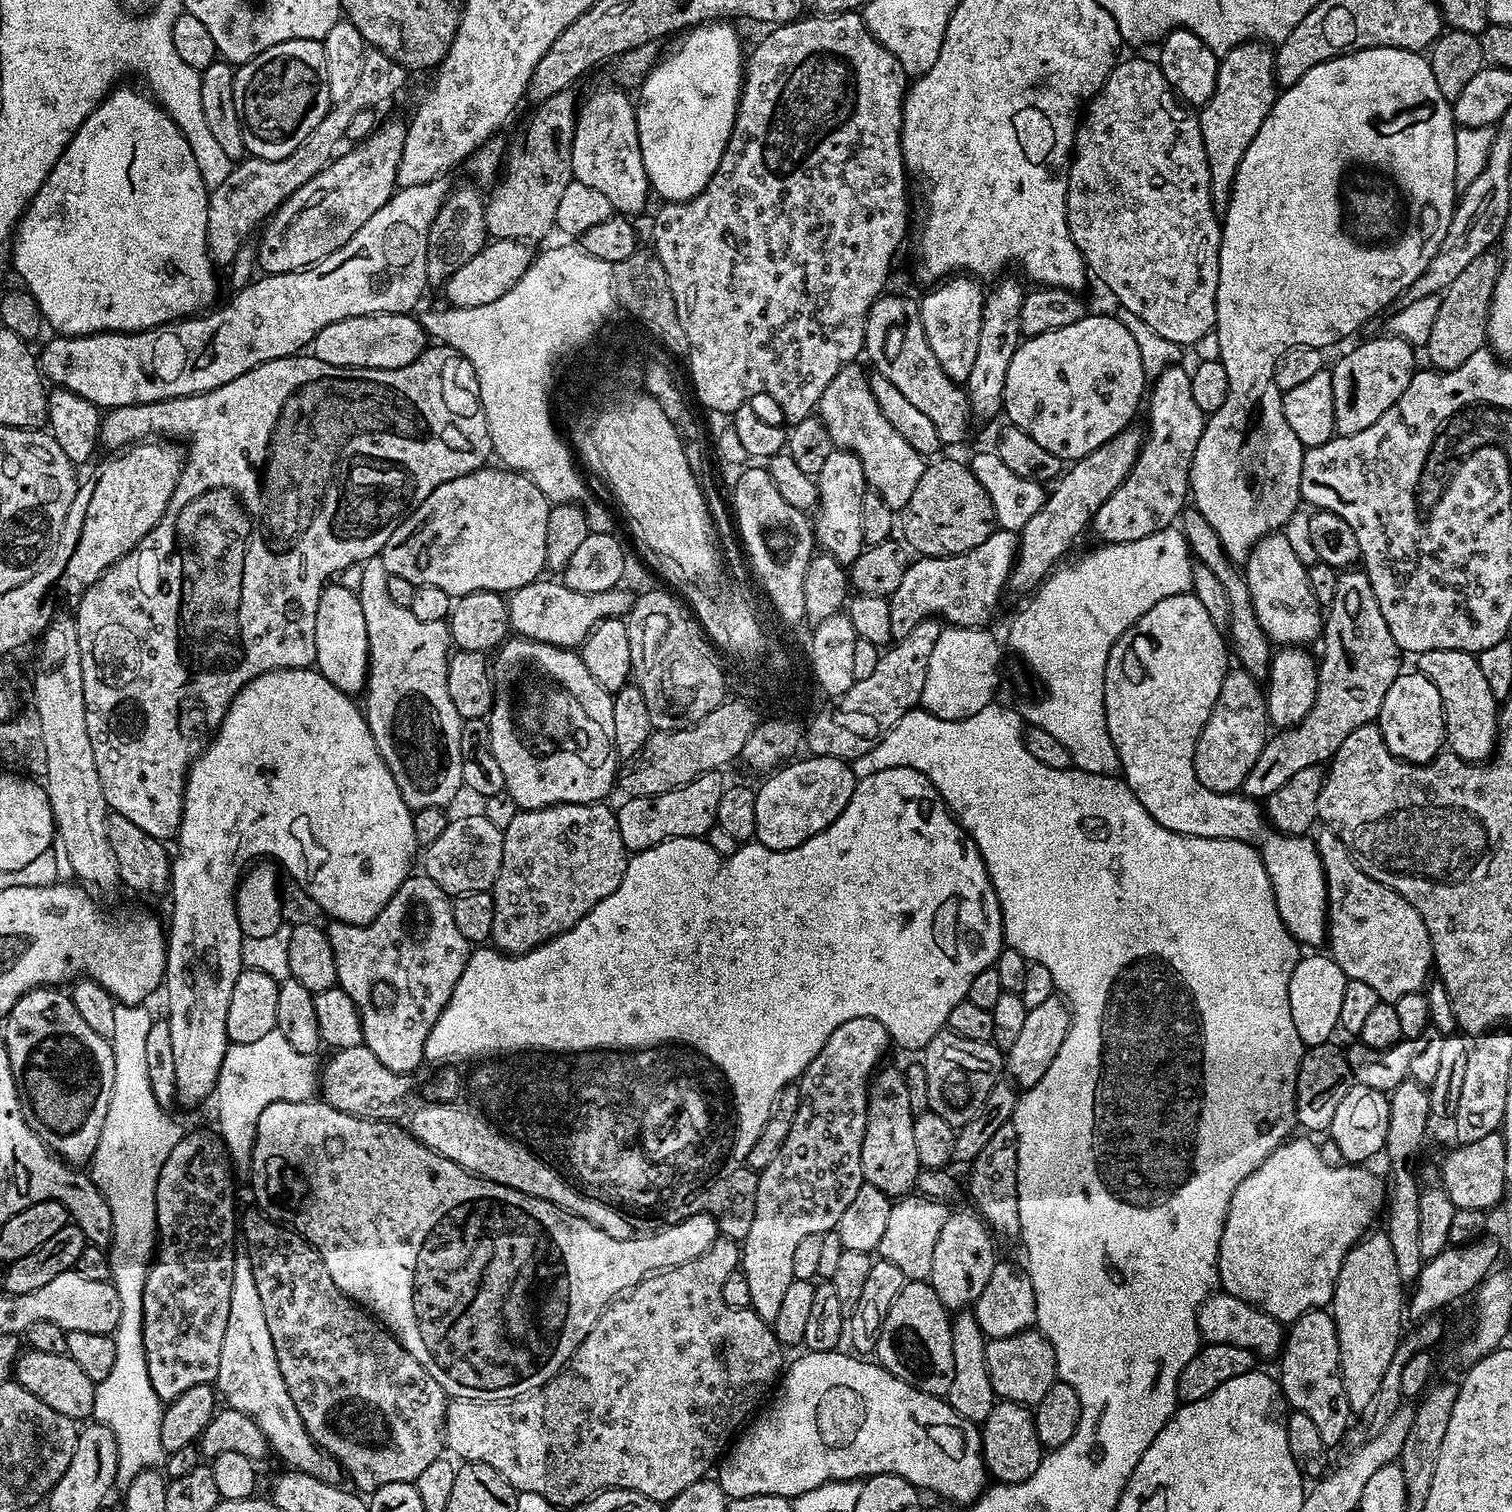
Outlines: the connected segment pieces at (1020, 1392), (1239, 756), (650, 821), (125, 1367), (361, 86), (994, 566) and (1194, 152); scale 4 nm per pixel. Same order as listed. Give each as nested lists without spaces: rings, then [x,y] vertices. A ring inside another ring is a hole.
[[[1029,1330],[1010,1334],[1010,1338],[988,1340],[985,1343],[986,1370],[990,1374],[990,1386],[994,1386],[1000,1400],[1009,1400],[1015,1404],[1034,1406],[1042,1402],[1046,1390],[1058,1378],[1054,1346],[1039,1330]]]
[[[1233,669],[1224,675],[1218,701],[1214,702],[1214,710],[1210,710],[1210,718],[1206,718],[1206,726],[1198,738],[1194,754],[1194,770],[1198,774],[1198,782],[1202,782],[1206,790],[1214,790],[1225,796],[1241,789],[1239,787],[1260,756],[1263,757],[1268,739],[1266,728],[1269,725],[1265,699],[1252,687],[1253,677],[1244,669]]]
[[[719,771],[707,772],[666,794],[625,799],[625,804],[616,812],[616,821],[618,830],[622,830],[622,842],[629,853],[641,852],[655,844],[661,844],[663,840],[673,840],[679,836],[707,837],[709,830],[715,825],[718,802],[726,787],[726,780],[720,775]]]
[[[117,1003],[114,1010],[114,1034],[110,1041],[114,1054],[114,1090],[110,1090],[110,1106],[106,1106],[106,1122],[102,1122],[102,1134],[98,1138],[96,1152],[90,1161],[90,1175],[98,1190],[110,1206],[112,1219],[112,1242],[107,1249],[110,1262],[111,1284],[118,1290],[120,1317],[115,1332],[111,1333],[114,1342],[114,1367],[110,1374],[95,1385],[94,1408],[92,1416],[95,1423],[105,1424],[118,1442],[118,1466],[116,1467],[116,1484],[126,1486],[142,1470],[159,1469],[165,1463],[166,1453],[162,1446],[162,1414],[165,1405],[154,1394],[150,1386],[150,1374],[146,1362],[146,1346],[142,1342],[142,1290],[146,1286],[146,1274],[154,1263],[156,1254],[156,1187],[158,1174],[170,1150],[174,1150],[178,1139],[176,1124],[169,1113],[159,1106],[150,1086],[149,1066],[145,1059],[145,1043],[154,1019],[153,1013],[147,1012],[144,1004]]]
[[[367,49],[363,56],[360,75],[351,93],[344,100],[329,107],[320,124],[298,146],[298,149],[282,159],[270,160],[247,157],[239,161],[233,167],[229,177],[220,186],[209,191],[207,202],[207,244],[213,263],[218,266],[221,266],[220,264],[230,266],[240,249],[247,243],[246,238],[256,224],[259,223],[258,225],[261,225],[264,221],[267,221],[272,213],[284,204],[286,198],[290,198],[290,194],[294,194],[294,190],[298,190],[298,186],[306,186],[306,182],[310,182],[310,178],[314,178],[314,174],[320,173],[328,165],[329,161],[335,157],[339,149],[338,142],[340,140],[343,141],[347,137],[351,119],[358,114],[358,111],[366,108],[378,108],[378,105],[392,99],[403,88],[406,78],[408,78],[407,69],[403,68],[400,63],[394,62],[392,58],[382,54],[381,51]]]
[[[994,530],[986,542],[974,546],[974,550],[957,556],[926,556],[909,563],[898,590],[888,600],[890,606],[890,630],[893,641],[906,638],[918,622],[939,618],[949,625],[978,628],[987,625],[987,620],[996,612],[1008,577],[1016,563],[1018,536],[1014,532]]]
[[[1121,59],[1100,91],[1092,97],[1076,129],[1074,155],[1068,170],[1068,229],[1074,246],[1084,256],[1088,271],[1096,276],[1112,291],[1119,307],[1136,314],[1146,322],[1155,334],[1181,346],[1195,346],[1198,338],[1216,327],[1216,295],[1218,294],[1218,274],[1220,273],[1220,230],[1222,224],[1211,204],[1210,166],[1207,164],[1206,150],[1203,148],[1202,130],[1199,129],[1199,115],[1168,84],[1159,63],[1152,60]]]

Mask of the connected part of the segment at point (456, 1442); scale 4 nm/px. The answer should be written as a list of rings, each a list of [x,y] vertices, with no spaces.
[[[717,1235],[710,1250],[706,1250],[698,1258],[682,1262],[673,1268],[666,1268],[662,1272],[651,1273],[631,1290],[613,1300],[600,1315],[598,1322],[594,1322],[590,1334],[586,1334],[586,1338],[578,1346],[575,1354],[569,1358],[563,1370],[550,1382],[535,1388],[533,1392],[509,1400],[449,1399],[448,1409],[444,1415],[444,1443],[447,1451],[452,1451],[453,1457],[461,1456],[459,1458],[461,1461],[485,1464],[498,1470],[498,1474],[502,1474],[502,1478],[506,1478],[506,1482],[510,1482],[517,1492],[542,1494],[546,1502],[554,1502],[562,1510],[575,1509],[577,1504],[589,1500],[591,1496],[606,1488],[629,1488],[631,1492],[656,1500],[662,1506],[667,1505],[669,1500],[682,1494],[686,1486],[694,1486],[694,1482],[709,1475],[708,1467],[712,1463],[713,1467],[721,1459],[722,1453],[729,1447],[738,1429],[757,1411],[756,1403],[760,1399],[763,1401],[769,1395],[768,1387],[775,1380],[777,1383],[786,1364],[786,1359],[784,1360],[783,1354],[780,1353],[783,1352],[782,1345],[776,1340],[776,1334],[772,1331],[769,1321],[758,1318],[758,1314],[751,1308],[726,1306],[722,1298],[722,1286],[726,1283],[726,1278],[730,1278],[730,1274],[737,1271],[741,1264],[741,1245],[728,1236]]]

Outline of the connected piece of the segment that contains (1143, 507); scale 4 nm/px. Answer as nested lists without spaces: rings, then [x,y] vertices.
[[[1179,363],[1171,365],[1151,381],[1150,395],[1146,400],[1148,432],[1146,428],[1146,435],[1140,445],[1140,453],[1130,474],[1122,482],[1122,486],[1118,486],[1118,490],[1114,490],[1114,494],[1110,494],[1106,502],[1102,502],[1102,506],[1092,517],[1090,528],[1093,533],[1096,531],[1096,536],[1100,539],[1097,541],[1104,544],[1125,544],[1134,542],[1138,538],[1146,538],[1158,530],[1173,527],[1186,507],[1186,501],[1190,496],[1188,471],[1192,465],[1194,450],[1198,450],[1198,438],[1202,438],[1206,414],[1198,410],[1194,402],[1194,394],[1190,391],[1191,371],[1187,367],[1185,369],[1182,367]]]

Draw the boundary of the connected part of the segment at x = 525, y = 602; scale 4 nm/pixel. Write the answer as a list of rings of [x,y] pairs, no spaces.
[[[541,578],[511,593],[507,601],[508,623],[515,635],[525,636],[527,640],[546,642],[550,646],[576,650],[604,620],[627,617],[632,611],[634,596],[624,586],[586,593],[567,588],[559,579]]]

